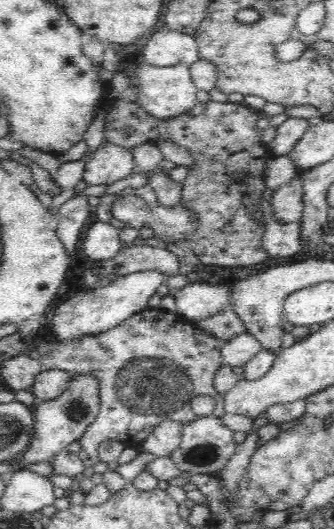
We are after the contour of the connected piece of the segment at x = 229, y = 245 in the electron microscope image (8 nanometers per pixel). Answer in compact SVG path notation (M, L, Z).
M127 98L111 99L106 109L106 123L104 124L105 142L113 143L132 149L143 143L155 143L157 140L168 140L177 146L185 147L195 159L195 164L189 167L188 174L182 188L181 202L185 207L197 213L199 226L186 241L198 259L205 265L217 264L219 266L251 266L261 264L268 256L262 247L262 238L265 230L265 221L253 220L245 205L241 203L243 196L249 196L259 206L263 196L265 184L265 170L267 159L273 156L269 145L261 141L261 132L256 129L259 116L253 109L241 103L227 102L200 102L185 114L165 120L149 114L140 104L128 101Z

